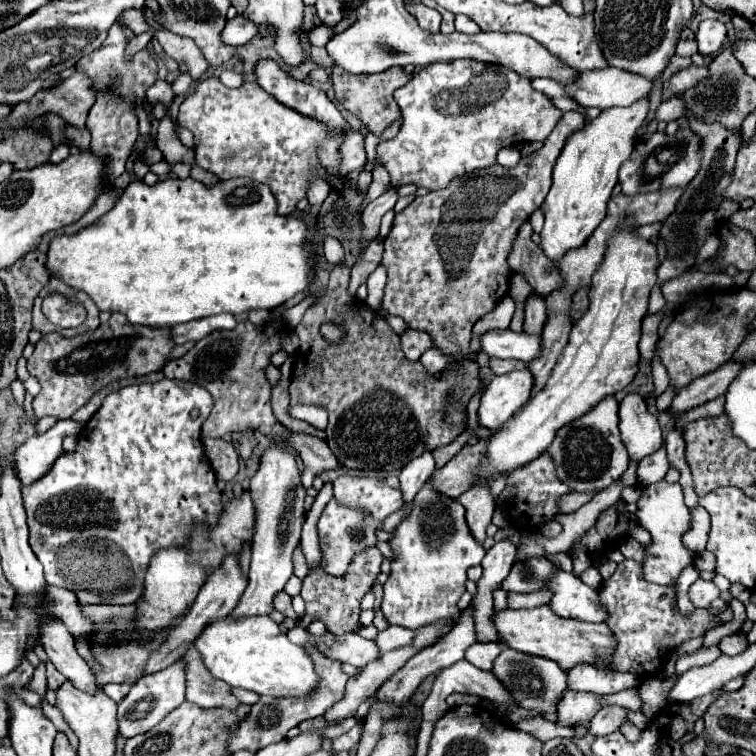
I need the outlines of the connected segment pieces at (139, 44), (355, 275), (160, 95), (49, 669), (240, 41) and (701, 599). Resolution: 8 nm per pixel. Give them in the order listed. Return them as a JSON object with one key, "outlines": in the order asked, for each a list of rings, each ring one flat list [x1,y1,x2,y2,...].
{"outlines":[[[142,33,142,35,136,35,132,41,130,41,130,45,128,45,128,57,130,55,134,55,134,53,138,53,140,49,144,49,146,45,148,45,148,41,152,39,152,33]],[[380,237,370,243,364,250,366,252,359,257,351,268,348,292,352,297,356,296,358,287,365,283,369,275,380,265,384,252,383,244,384,239]],[[158,79,148,91,146,91,146,97,148,101,154,105,166,105,166,111,170,111,170,105,172,105,172,99,174,99,174,91,170,89,170,83,168,81,162,81]],[[46,661,46,675,48,675,48,687,54,691,60,687,60,683,66,681,66,677,52,665,52,661]],[[238,14,233,19,230,19,222,31,222,41,226,45,244,45,246,41,250,41,256,35,256,27,245,17]],[[696,579,688,589,688,597,694,607,710,607,710,603,718,595,720,595,720,589,712,581,704,581,704,579]]]}

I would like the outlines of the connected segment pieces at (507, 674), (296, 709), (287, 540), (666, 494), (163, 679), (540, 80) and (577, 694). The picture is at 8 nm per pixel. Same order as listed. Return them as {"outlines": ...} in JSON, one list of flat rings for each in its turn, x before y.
{"outlines":[[[504,647,502,653,494,661,492,673,522,709,538,711,548,721,556,719,558,697,562,697,562,693,568,691,568,671,564,671,556,661,548,657,534,657,534,655]],[[306,643,304,645,304,651,310,655,312,663,314,663,314,671,318,675,318,685,312,693,296,699,296,697,272,697,272,695,260,695,258,703,252,705,252,711,250,711,250,717,246,717,240,727,238,727,238,733,232,735,228,739,228,749,232,753,240,751,240,749,248,749,248,751,258,751,270,743,276,743,276,741,282,741,286,739,286,733,288,729,300,725,304,719,312,719,312,717,318,717,318,715,324,715,324,711,336,703,342,693,344,693,344,685,346,685,349,676,340,669,340,663,328,659,322,651,318,651,312,643]],[[266,449,260,459,260,469,250,481,250,495,256,507,254,537,252,537,252,563,248,573,248,587,232,611,232,615,268,615,272,609,272,597,284,589,292,575,292,551,300,543,306,511,302,507,306,491,300,483,300,471,290,449]],[[652,483,646,485,644,495,638,501,636,517,640,525,652,535,652,543,648,545,648,557,644,559,644,573,648,581,658,585,672,585,678,579,680,571,694,561,694,553,682,545,682,535,690,527,690,509,684,505,684,493,680,483]],[[174,663,162,671,150,673,148,677,144,675,136,681,136,685,130,687,130,693,118,703,118,711,120,711,118,735,122,735,124,739,130,739,134,735,150,731,172,709,176,709,182,703,184,703,184,665,182,663]],[[532,77,530,79,532,87,540,93,544,93,546,97,552,99,552,103,560,109,560,111,570,111,570,109,576,109,580,113,584,113,584,109,580,109,578,105,572,105,572,101,568,101,568,97,564,97,564,89,560,83,556,83,554,79,550,77]],[[568,691,558,703,556,725,562,727,588,725,600,709,602,709,602,695,590,691]]]}

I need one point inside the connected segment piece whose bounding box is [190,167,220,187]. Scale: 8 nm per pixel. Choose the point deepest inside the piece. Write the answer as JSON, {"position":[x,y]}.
{"position":[202,175]}

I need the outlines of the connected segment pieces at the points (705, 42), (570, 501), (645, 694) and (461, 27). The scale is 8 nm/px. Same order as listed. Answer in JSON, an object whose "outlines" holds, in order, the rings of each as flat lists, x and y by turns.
{"outlines":[[[706,19,700,23,698,33,696,33,696,43,698,43,698,53,700,55,712,55,718,53,724,45,726,39,726,27,718,19]],[[600,491,573,492,561,497,558,501,558,508,563,514,572,513,582,505,591,501,592,497]],[[675,677,673,681,670,679,659,680,649,679,638,686,640,697,644,701,642,713,649,719,653,719,667,704,667,694,670,688,675,684,679,677]],[[456,15,456,31,464,31,466,35,476,35,480,31,480,27,470,17]]]}

